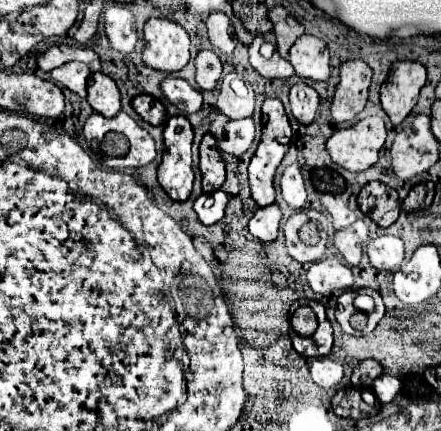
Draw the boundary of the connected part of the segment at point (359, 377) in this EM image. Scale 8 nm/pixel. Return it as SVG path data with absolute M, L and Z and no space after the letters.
M360 360L352 372L352 386L368 388L374 382L374 378L378 378L380 374L382 366L376 360Z

